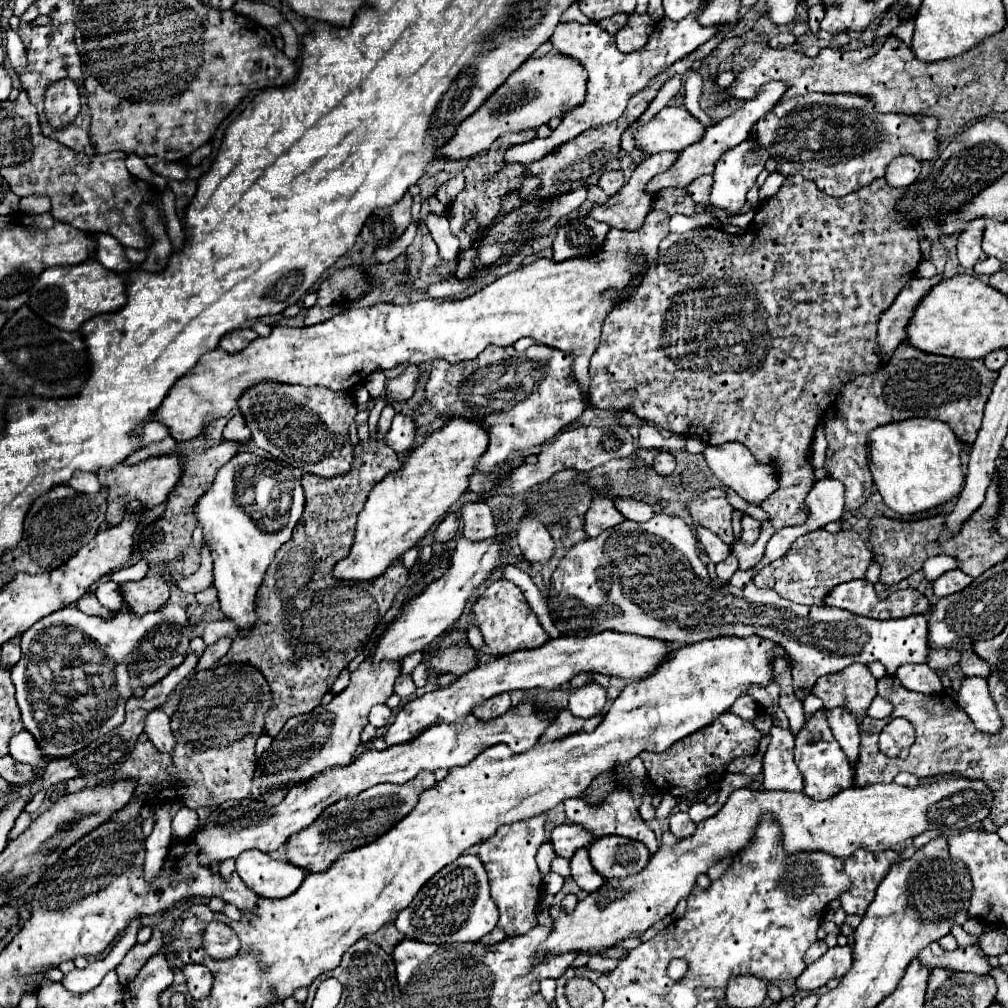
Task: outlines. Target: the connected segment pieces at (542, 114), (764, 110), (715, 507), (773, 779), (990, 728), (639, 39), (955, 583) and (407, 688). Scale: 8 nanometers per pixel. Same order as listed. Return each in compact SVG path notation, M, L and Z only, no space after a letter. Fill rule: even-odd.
M546 54L542 58L528 58L472 116L468 116L456 130L454 138L440 148L440 154L458 160L486 152L492 142L506 132L520 132L546 124L552 116L568 112L584 98L588 72L572 56Z
M772 82L772 84L768 84L768 86L762 86L762 88L760 88L760 94L758 94L754 100L744 102L736 112L732 112L730 116L722 118L722 120L716 122L714 126L706 128L706 134L704 134L704 138L702 138L700 142L690 144L688 148L684 148L684 150L680 152L678 160L676 160L666 172L654 176L654 178L648 182L646 192L648 192L648 194L656 194L656 192L660 192L662 188L686 188L686 186L692 184L698 176L712 174L712 172L714 172L714 166L716 166L716 162L718 162L718 158L720 158L724 152L728 152L730 148L738 146L740 142L744 142L744 140L750 136L752 124L758 122L764 114L768 114L768 112L776 106L776 102L780 100L780 94L784 94L784 84L782 84L782 82Z
M712 488L712 490L704 492L700 498L690 502L692 518L698 520L704 528L718 534L726 544L734 542L734 534L730 528L732 510L734 508L728 504L724 490L720 490L720 488Z
M772 726L770 744L764 754L764 782L766 790L802 790L802 774L794 764L794 734L790 730Z
M966 676L960 680L958 690L958 708L962 708L978 730L994 734L1000 730L1000 716L990 698L988 684L980 676Z
M632 14L626 26L616 34L616 44L622 52L638 50L646 44L648 36L652 34L652 20L648 14Z
M956 568L956 570L944 572L942 576L938 576L932 586L934 586L934 594L942 598L942 596L950 596L954 592L964 590L970 582L972 582L972 578L968 574L964 574L962 570Z
M400 674L400 676L396 678L394 692L396 692L398 696L402 696L402 698L404 698L404 696L410 696L414 690L416 690L416 686L414 686L410 674Z

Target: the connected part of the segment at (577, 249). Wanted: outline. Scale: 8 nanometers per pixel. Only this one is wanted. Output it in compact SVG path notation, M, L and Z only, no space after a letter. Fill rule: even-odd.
M588 216L568 222L558 228L554 238L554 260L564 262L570 258L590 258L598 254L608 230L608 224L600 224Z

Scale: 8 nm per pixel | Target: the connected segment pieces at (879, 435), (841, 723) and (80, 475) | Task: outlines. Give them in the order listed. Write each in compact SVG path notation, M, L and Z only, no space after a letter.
M914 418L886 424L870 434L870 472L884 504L902 514L918 514L944 506L962 492L964 472L960 462L960 442L952 428L940 420Z
M832 708L828 710L828 722L832 728L834 738L846 752L852 764L858 760L858 746L860 746L860 732L858 732L858 720L844 708Z
M76 472L68 484L82 494L98 494L100 492L100 482L94 472Z

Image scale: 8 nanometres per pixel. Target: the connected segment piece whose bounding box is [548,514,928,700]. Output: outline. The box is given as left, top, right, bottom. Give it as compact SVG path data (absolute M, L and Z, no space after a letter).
M654 514L642 524L624 520L622 524L604 530L596 538L574 544L552 574L548 608L554 626L564 636L618 630L678 644L696 644L718 636L762 636L776 642L790 656L794 690L800 700L806 696L806 692L810 692L816 678L840 672L854 662L870 664L878 660L886 666L886 672L894 676L902 664L924 662L928 652L928 626L924 614L908 616L904 620L870 620L840 608L794 604L780 598L770 588L756 588L752 582L744 590L730 584L716 584L708 576L706 564L698 556L698 538L682 518L670 514Z

